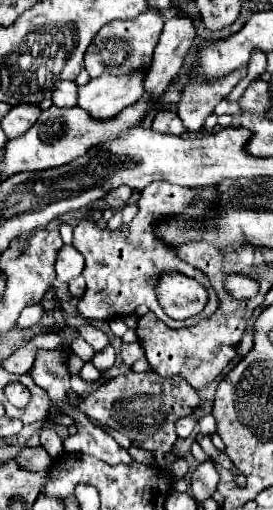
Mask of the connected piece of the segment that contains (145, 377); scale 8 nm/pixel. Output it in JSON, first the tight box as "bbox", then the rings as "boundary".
{"bbox":[69,371,199,459],"boundary":[[[145,371],[145,373],[129,373],[129,375],[119,375],[109,379],[107,383],[99,385],[93,389],[85,399],[77,397],[73,391],[69,393],[69,401],[101,425],[113,427],[127,435],[133,445],[137,445],[143,451],[155,453],[157,459],[173,451],[175,447],[175,423],[181,417],[191,415],[197,405],[199,405],[199,393],[197,389],[189,387],[185,379],[177,377],[175,379],[165,379],[157,375],[155,371]]]}

